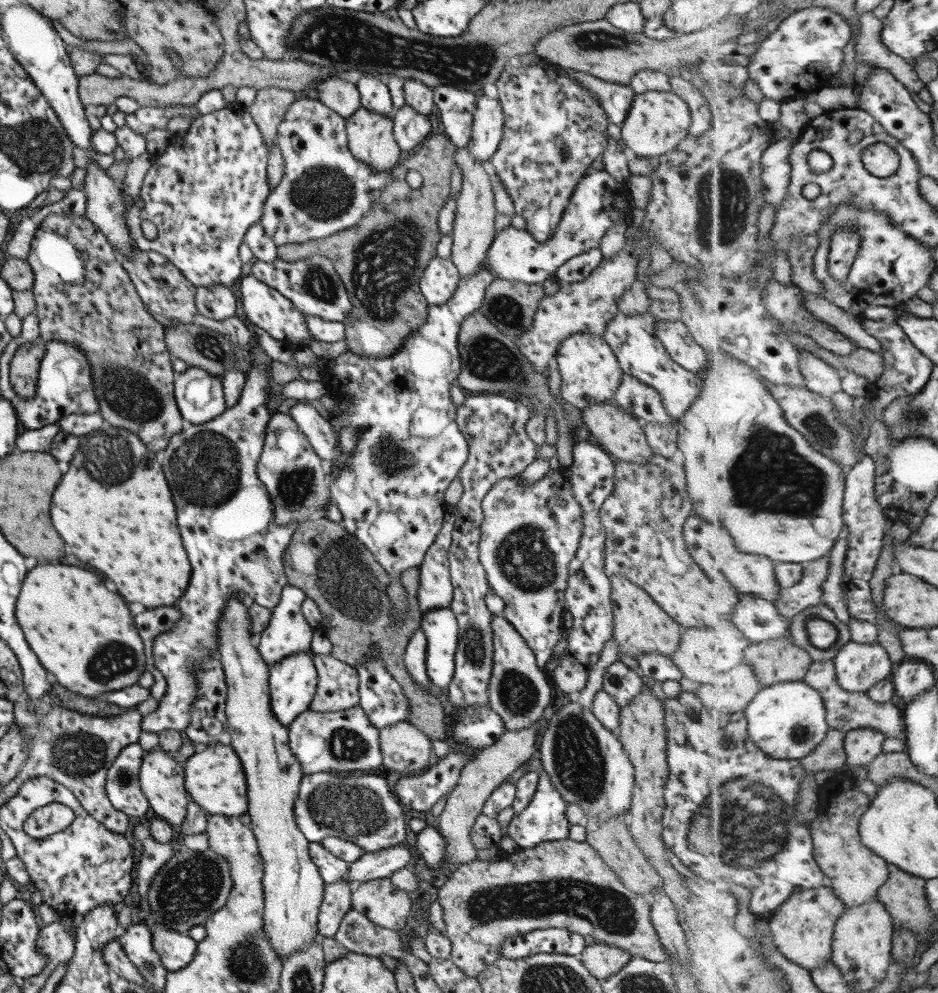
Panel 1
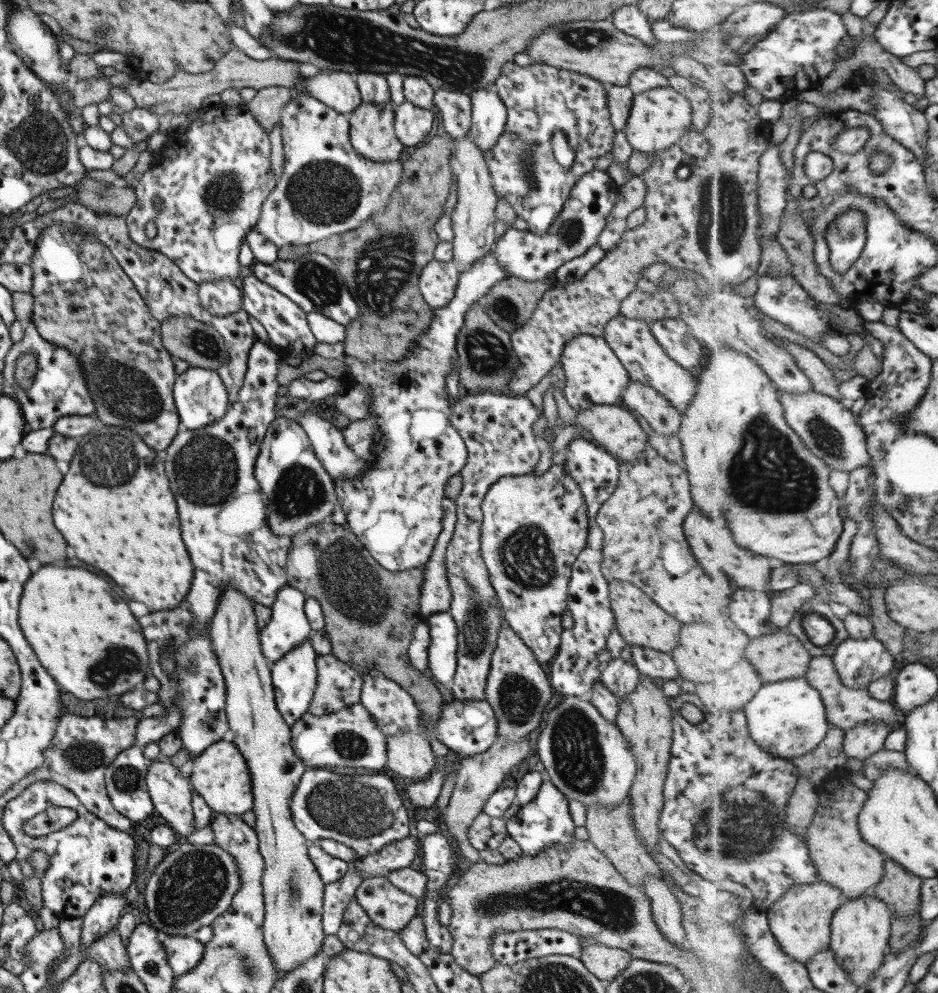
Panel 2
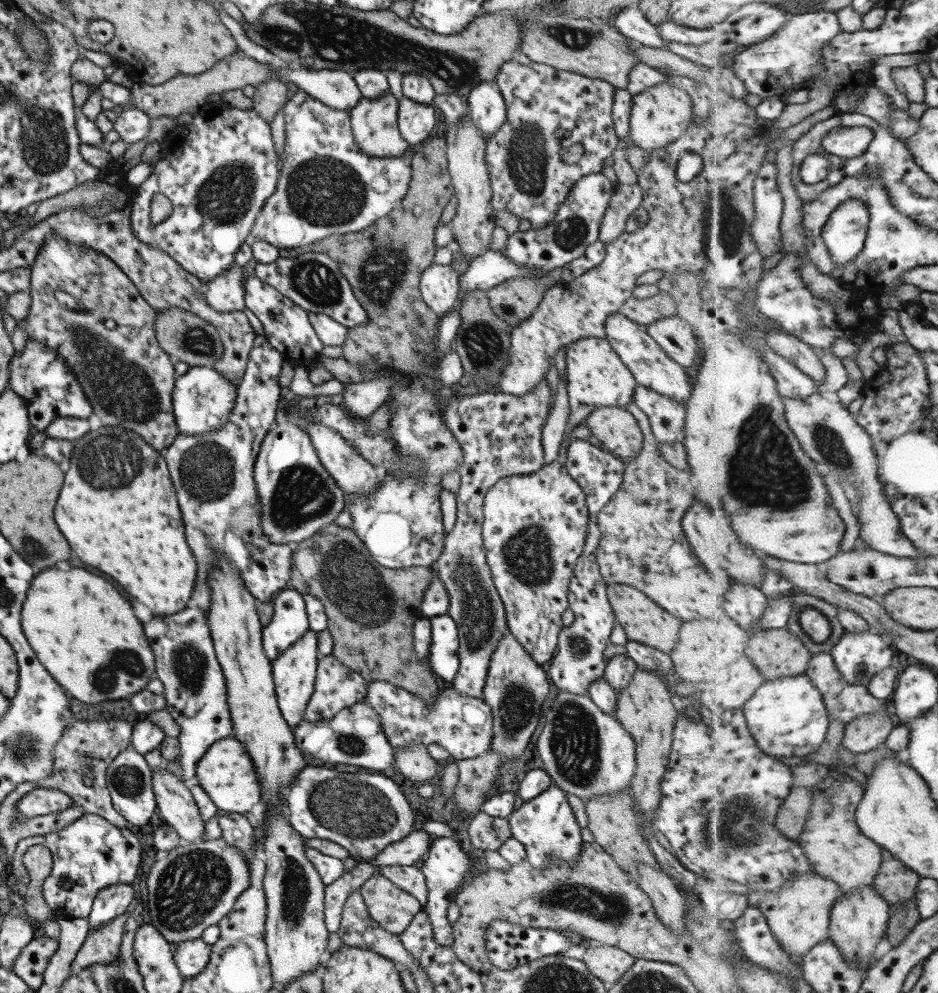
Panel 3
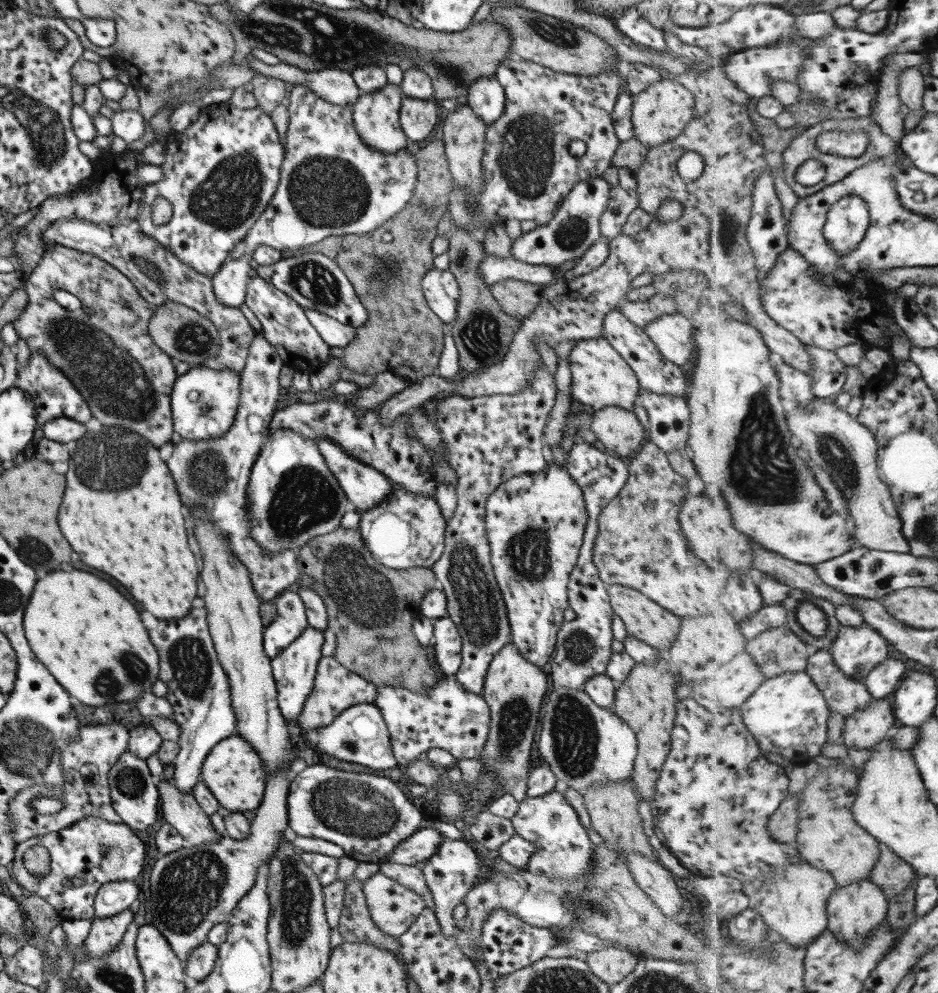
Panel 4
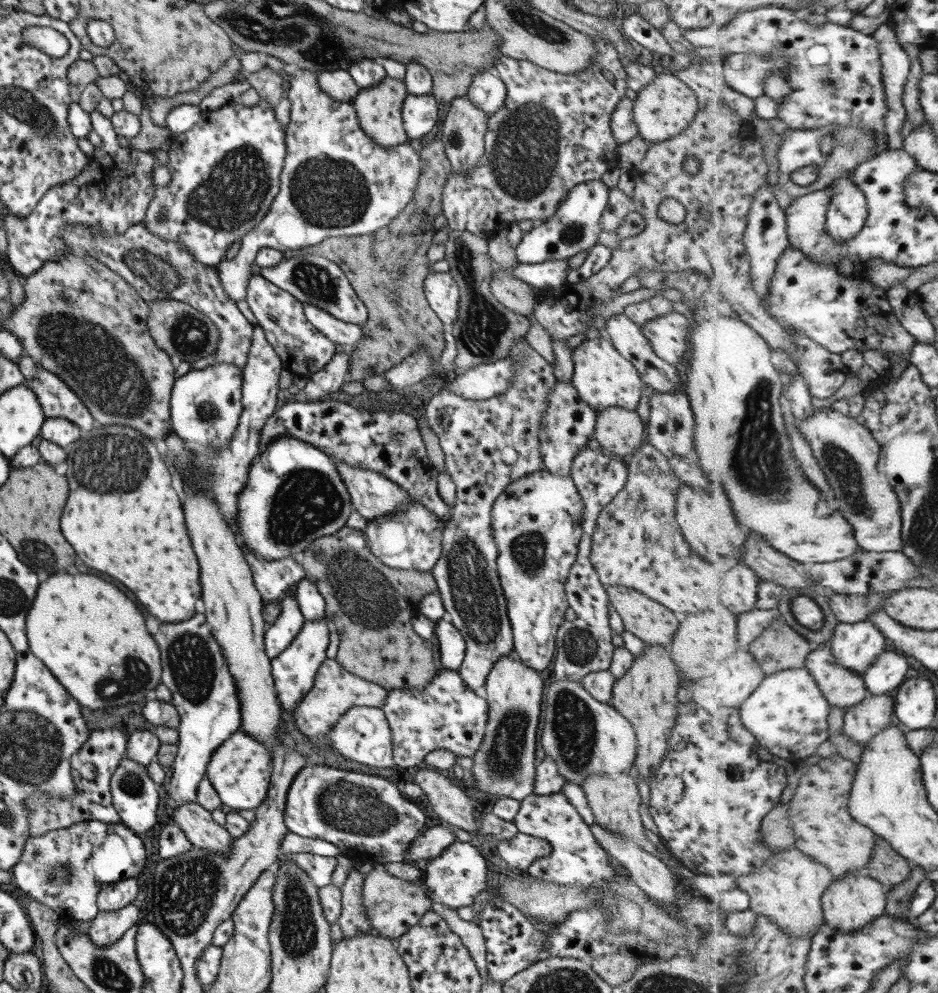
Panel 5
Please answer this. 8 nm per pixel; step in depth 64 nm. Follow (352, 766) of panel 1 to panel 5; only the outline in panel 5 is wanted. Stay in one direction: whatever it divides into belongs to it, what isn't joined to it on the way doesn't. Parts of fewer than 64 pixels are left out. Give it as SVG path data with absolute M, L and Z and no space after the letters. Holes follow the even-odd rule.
M353 706L347 710L326 734L330 748L349 760L373 768L390 768L392 759L391 736L383 712L377 707Z

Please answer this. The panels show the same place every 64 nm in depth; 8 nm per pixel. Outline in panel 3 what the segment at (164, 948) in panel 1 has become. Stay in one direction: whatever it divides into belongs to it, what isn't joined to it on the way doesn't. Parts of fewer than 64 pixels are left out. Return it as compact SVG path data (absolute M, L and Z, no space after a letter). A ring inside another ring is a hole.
M200 938L179 941L172 946L173 962L184 977L199 974L209 959L211 945L205 944Z

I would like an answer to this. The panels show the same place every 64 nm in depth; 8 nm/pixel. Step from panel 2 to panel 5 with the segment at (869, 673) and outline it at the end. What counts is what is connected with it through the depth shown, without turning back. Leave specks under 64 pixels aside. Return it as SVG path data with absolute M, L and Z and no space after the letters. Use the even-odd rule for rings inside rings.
M863 620L855 623L839 623L829 644L835 658L847 670L865 675L870 666L879 660L887 650L886 635L875 622Z

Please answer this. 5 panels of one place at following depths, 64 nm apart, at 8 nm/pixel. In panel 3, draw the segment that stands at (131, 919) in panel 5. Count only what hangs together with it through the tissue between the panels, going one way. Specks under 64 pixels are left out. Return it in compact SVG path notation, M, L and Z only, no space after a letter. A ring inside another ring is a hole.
M123 912L123 914L113 917L111 922L97 926L95 930L88 932L83 944L73 957L73 961L69 963L69 974L77 974L83 967L95 962L99 964L115 962L119 958L125 919L127 919L127 914Z

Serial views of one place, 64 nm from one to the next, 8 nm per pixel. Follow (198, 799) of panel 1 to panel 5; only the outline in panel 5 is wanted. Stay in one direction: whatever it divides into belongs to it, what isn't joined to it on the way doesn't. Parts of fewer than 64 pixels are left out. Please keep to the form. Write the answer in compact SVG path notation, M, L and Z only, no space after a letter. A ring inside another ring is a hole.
M244 733L231 734L217 746L207 761L204 778L219 796L224 809L238 811L256 808L267 793L270 782L271 755L263 746L248 738Z

